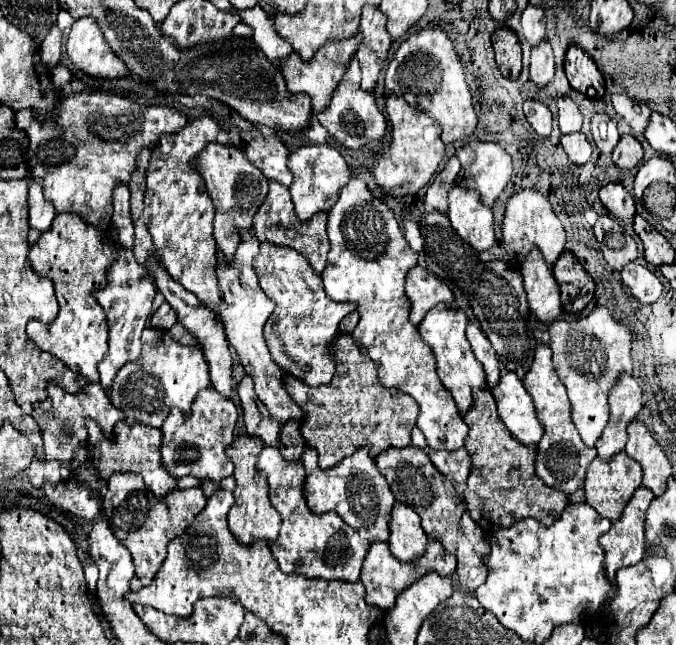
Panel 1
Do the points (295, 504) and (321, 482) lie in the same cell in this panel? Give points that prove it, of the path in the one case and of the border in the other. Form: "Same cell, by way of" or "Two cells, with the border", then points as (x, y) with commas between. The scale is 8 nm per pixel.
Two cells, with the border (301, 460), (306, 471), (303, 493), (308, 508), (314, 514), (319, 515), (327, 514), (328, 512), (336, 513), (348, 526), (359, 531), (371, 543)

